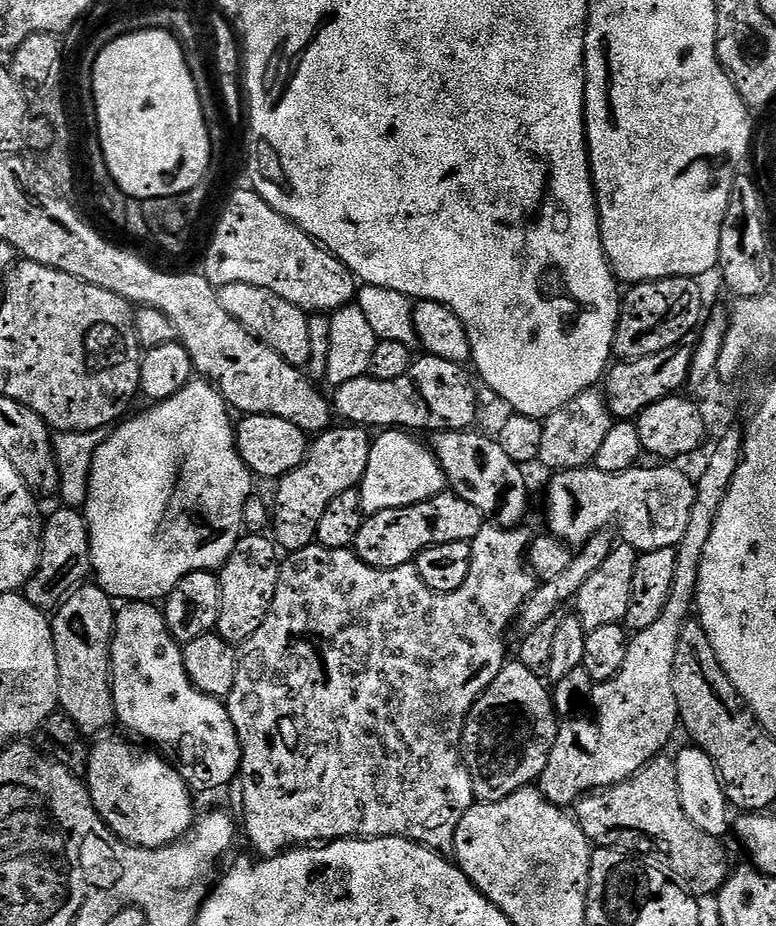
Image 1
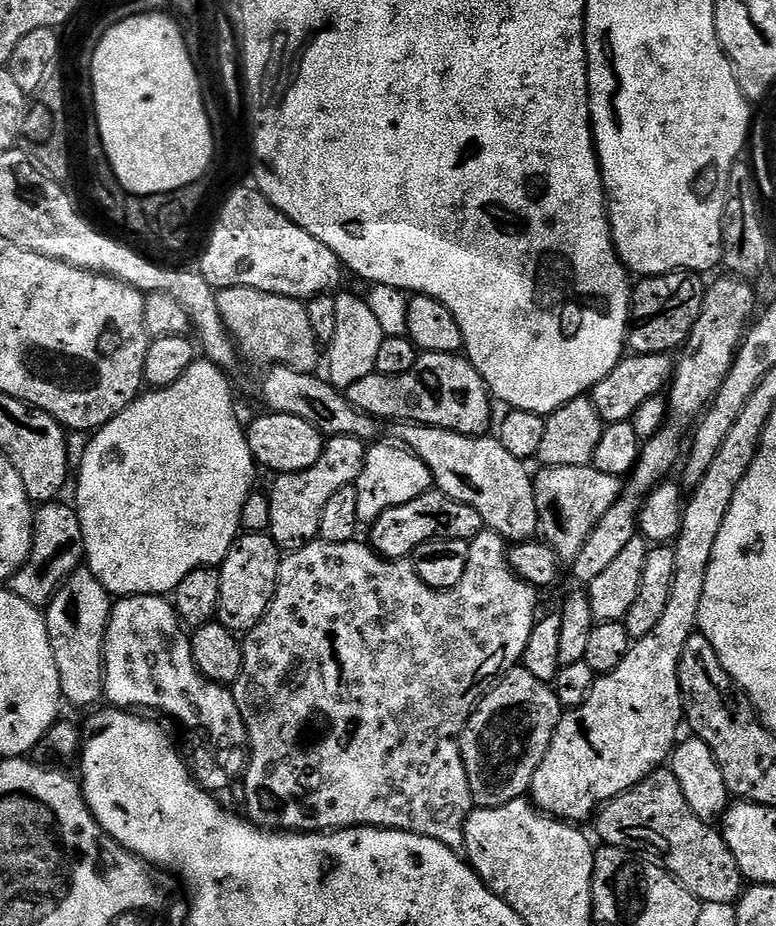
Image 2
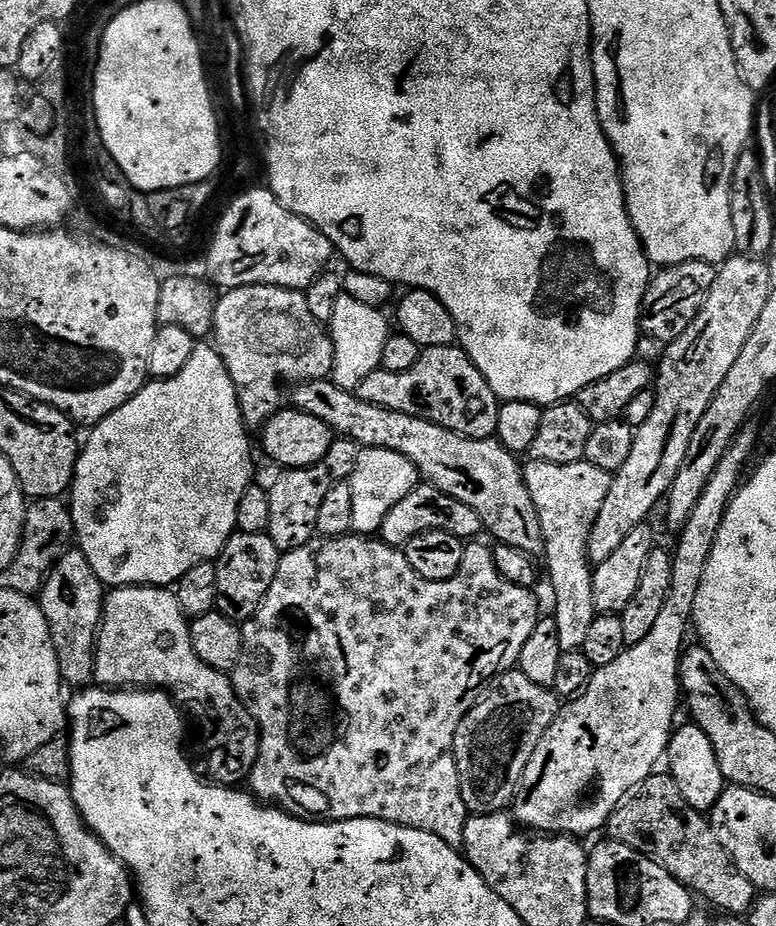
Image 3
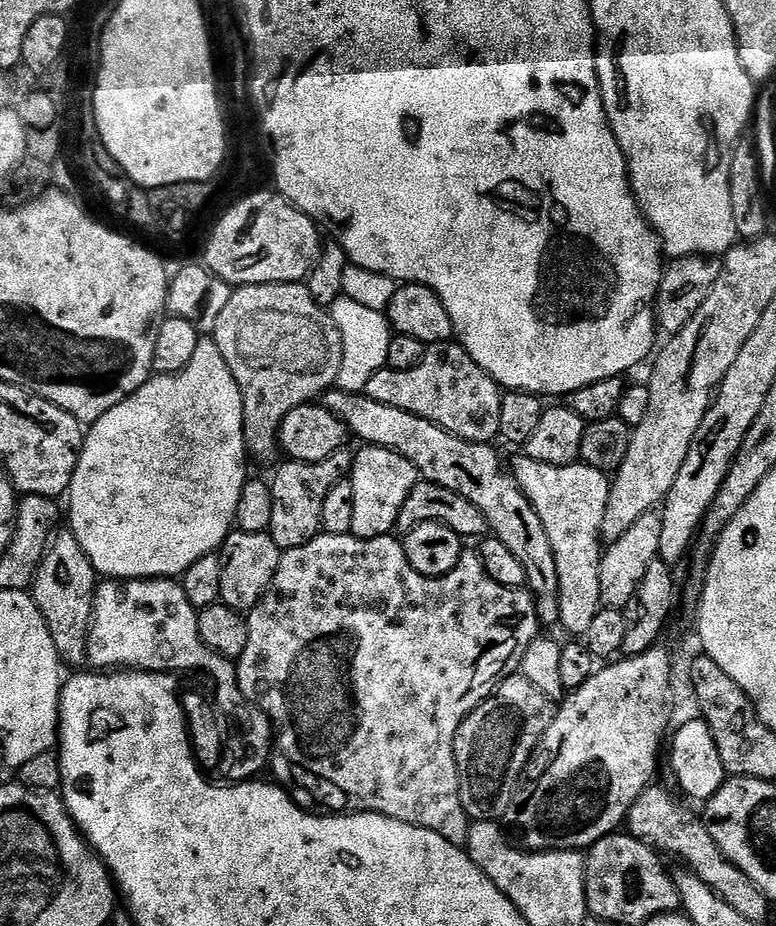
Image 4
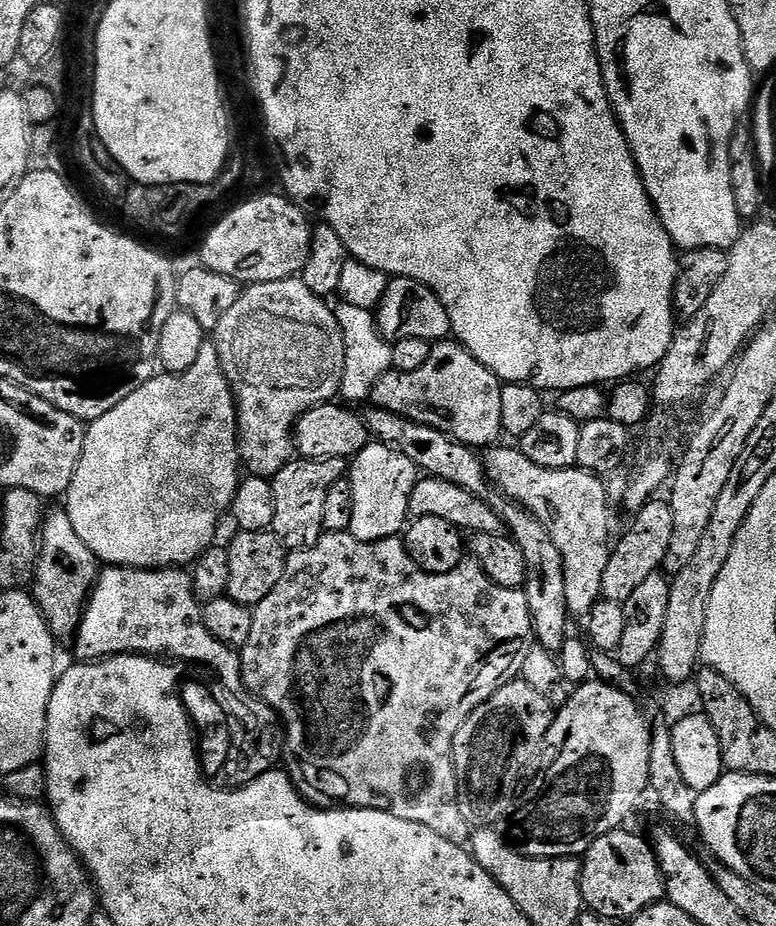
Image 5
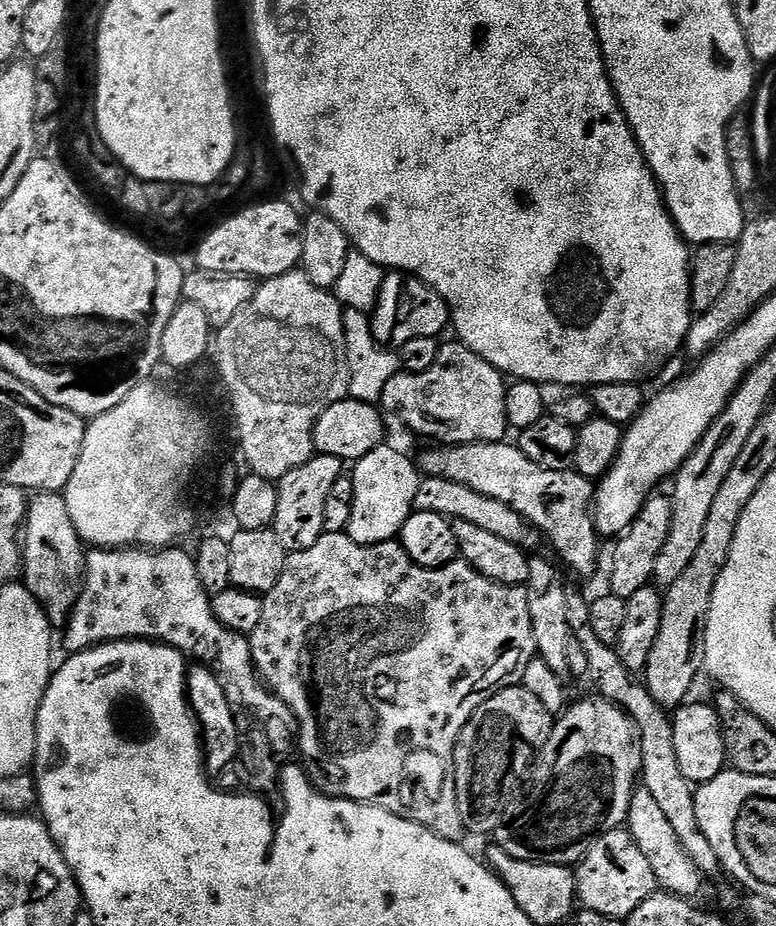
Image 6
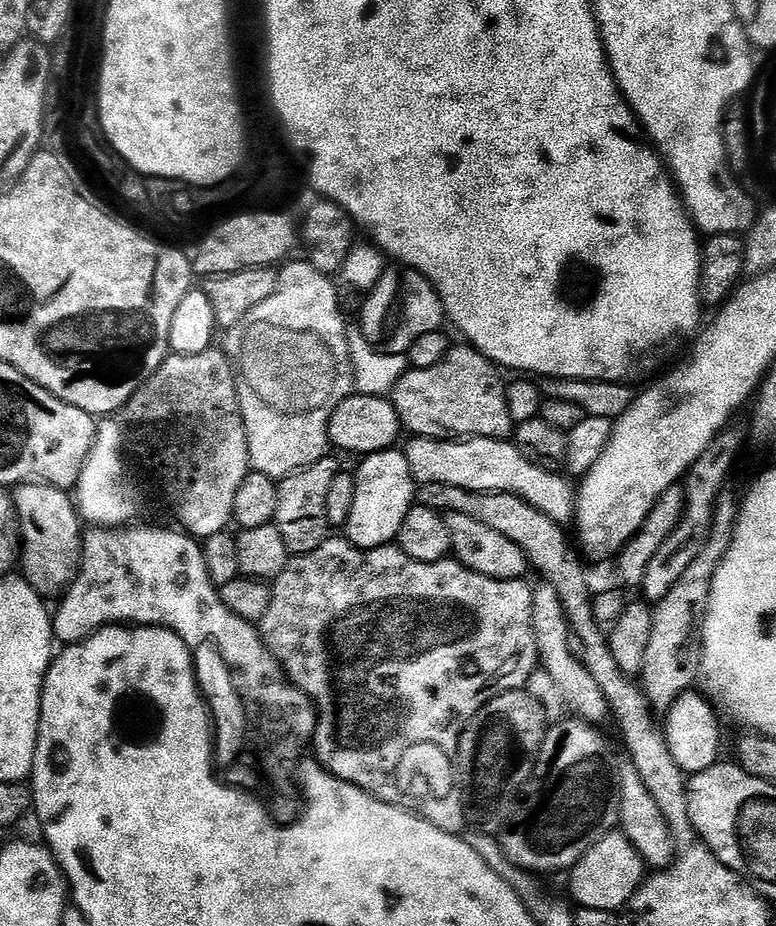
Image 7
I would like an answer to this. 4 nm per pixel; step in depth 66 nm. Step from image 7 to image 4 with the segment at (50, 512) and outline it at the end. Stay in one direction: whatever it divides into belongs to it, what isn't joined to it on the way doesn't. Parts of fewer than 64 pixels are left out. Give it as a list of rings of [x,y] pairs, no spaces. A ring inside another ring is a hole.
[[[68,530],[57,531],[36,571],[30,595],[42,618],[46,618],[61,661],[72,670],[79,669],[88,658],[88,628],[92,625],[92,599],[96,597],[97,583],[98,574],[75,536]]]

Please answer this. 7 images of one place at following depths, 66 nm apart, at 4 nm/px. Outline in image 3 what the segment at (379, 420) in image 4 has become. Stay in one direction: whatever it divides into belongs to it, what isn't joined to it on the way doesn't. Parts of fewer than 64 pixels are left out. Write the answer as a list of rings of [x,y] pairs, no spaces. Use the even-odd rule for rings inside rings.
[[[328,378],[305,380],[291,391],[291,407],[322,418],[337,437],[352,440],[361,448],[385,448],[402,454],[402,458],[410,458],[427,483],[442,490],[442,494],[450,494],[450,498],[458,498],[458,502],[466,502],[482,518],[484,532],[492,535],[493,541],[514,546],[514,550],[522,550],[533,558],[543,553],[542,522],[524,481],[521,461],[516,461],[519,459],[504,449],[499,440],[466,438],[434,422],[414,418],[414,414],[398,414],[362,402],[355,392],[342,390]]]

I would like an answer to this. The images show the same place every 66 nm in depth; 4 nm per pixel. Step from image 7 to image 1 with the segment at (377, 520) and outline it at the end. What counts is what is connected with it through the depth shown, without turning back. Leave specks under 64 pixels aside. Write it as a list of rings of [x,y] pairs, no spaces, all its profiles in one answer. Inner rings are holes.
[[[384,430],[372,440],[370,462],[366,462],[366,474],[360,480],[360,493],[365,513],[382,510],[398,510],[426,502],[445,491],[446,481],[442,466],[436,460],[431,447],[424,444],[411,431]]]

